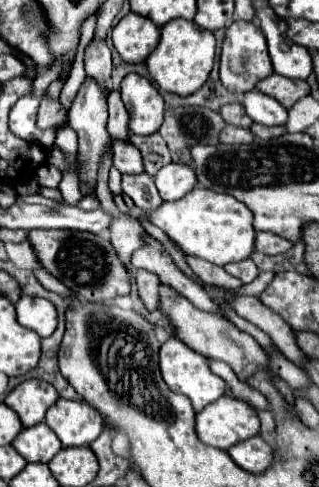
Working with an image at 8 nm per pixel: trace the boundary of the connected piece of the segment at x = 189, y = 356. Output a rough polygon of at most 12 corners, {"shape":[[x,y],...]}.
{"shape":[[182,340],[160,348],[160,372],[196,412],[218,400],[226,382]]}

